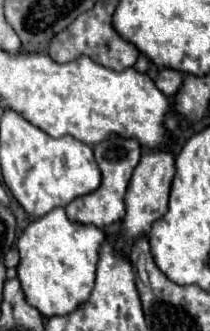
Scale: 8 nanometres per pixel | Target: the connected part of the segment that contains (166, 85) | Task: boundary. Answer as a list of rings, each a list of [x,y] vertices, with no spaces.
[[[169,68],[159,70],[157,80],[155,80],[157,88],[159,88],[163,94],[167,94],[167,96],[177,94],[177,90],[181,88],[181,82],[183,82],[183,74],[177,72],[177,70],[169,70]]]

